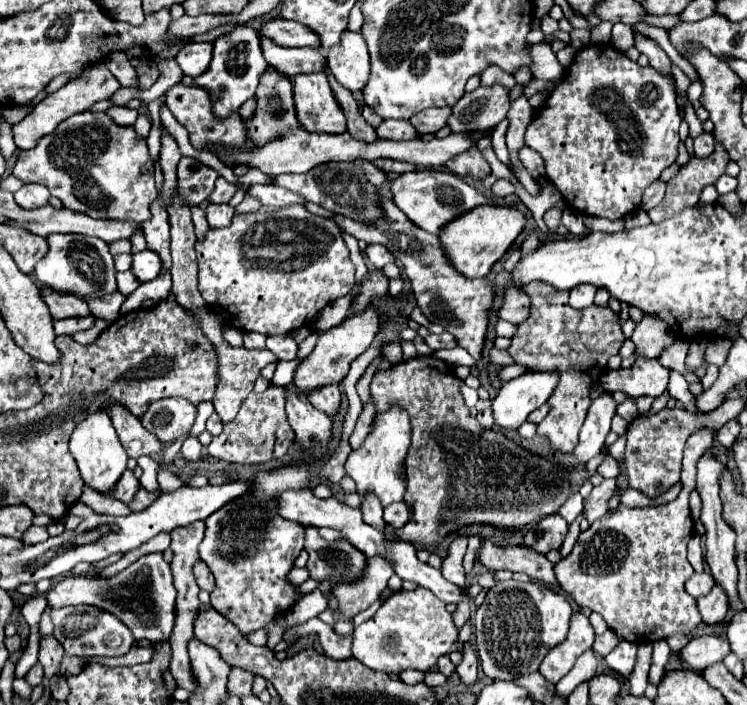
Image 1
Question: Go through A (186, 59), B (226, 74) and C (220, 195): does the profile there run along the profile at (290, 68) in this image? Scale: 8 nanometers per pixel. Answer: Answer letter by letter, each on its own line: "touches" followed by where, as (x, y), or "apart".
A: apart
B: touches (262, 53)
C: apart

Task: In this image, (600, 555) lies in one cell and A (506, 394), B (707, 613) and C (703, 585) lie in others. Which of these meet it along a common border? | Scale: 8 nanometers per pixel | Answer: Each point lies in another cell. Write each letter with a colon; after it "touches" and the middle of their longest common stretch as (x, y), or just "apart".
A: apart
B: touches (697, 610)
C: touches (685, 588)

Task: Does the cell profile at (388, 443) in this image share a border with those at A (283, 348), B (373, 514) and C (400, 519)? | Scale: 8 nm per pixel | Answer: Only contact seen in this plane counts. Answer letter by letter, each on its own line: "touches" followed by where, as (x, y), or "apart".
A: apart
B: touches (373, 493)
C: touches (392, 503)

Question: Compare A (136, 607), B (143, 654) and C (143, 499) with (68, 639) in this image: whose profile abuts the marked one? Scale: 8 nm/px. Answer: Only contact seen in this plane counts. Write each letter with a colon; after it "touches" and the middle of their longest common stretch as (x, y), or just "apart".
A: touches (103, 611)
B: touches (110, 656)
C: apart

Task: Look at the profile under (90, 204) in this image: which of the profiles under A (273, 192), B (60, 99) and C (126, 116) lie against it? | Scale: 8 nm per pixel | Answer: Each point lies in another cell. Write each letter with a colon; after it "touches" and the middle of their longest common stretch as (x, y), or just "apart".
A: apart
B: touches (55, 128)
C: touches (115, 121)

